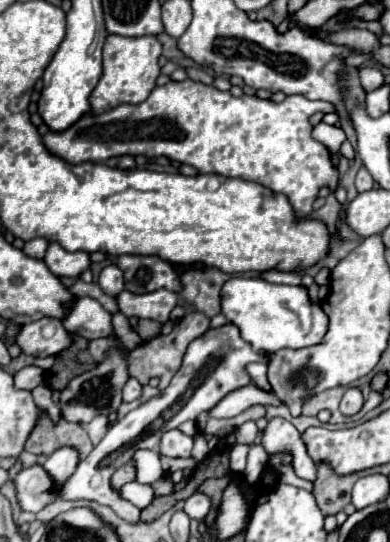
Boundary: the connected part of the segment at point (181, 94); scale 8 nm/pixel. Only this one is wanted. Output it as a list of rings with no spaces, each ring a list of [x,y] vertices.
[[[186,78],[184,82],[168,82],[164,86],[156,86],[146,102],[122,104],[100,116],[86,114],[62,132],[48,132],[44,136],[44,144],[52,154],[64,158],[70,164],[104,162],[112,156],[124,154],[148,154],[166,156],[174,162],[194,166],[200,174],[222,174],[250,180],[270,188],[272,192],[286,194],[294,208],[296,220],[300,220],[312,212],[312,202],[316,200],[320,188],[330,186],[330,190],[336,190],[338,172],[330,162],[330,152],[322,142],[312,138],[312,124],[308,122],[314,112],[330,112],[330,108],[334,108],[330,102],[312,102],[304,96],[286,96],[286,100],[280,104],[272,100],[260,100],[258,96],[234,98],[230,92],[220,92],[214,86]]]

